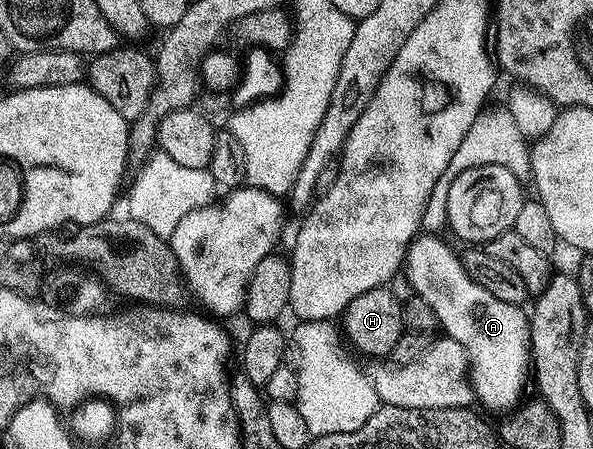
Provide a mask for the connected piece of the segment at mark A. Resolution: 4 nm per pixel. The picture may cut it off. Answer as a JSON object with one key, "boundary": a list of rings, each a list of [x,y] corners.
{"boundary":[[[421,233],[409,245],[409,252],[405,254],[405,274],[411,279],[412,294],[427,301],[427,305],[435,309],[440,330],[448,338],[463,345],[465,356],[469,359],[469,378],[473,393],[479,403],[481,399],[482,405],[493,411],[508,412],[522,402],[521,390],[525,387],[525,375],[527,379],[531,371],[529,315],[521,312],[522,308],[518,304],[499,301],[499,297],[491,297],[491,293],[483,289],[483,285],[475,285],[475,281],[467,277],[461,265],[460,254],[456,250],[453,252],[443,240],[437,238],[441,237],[433,233]]]}

